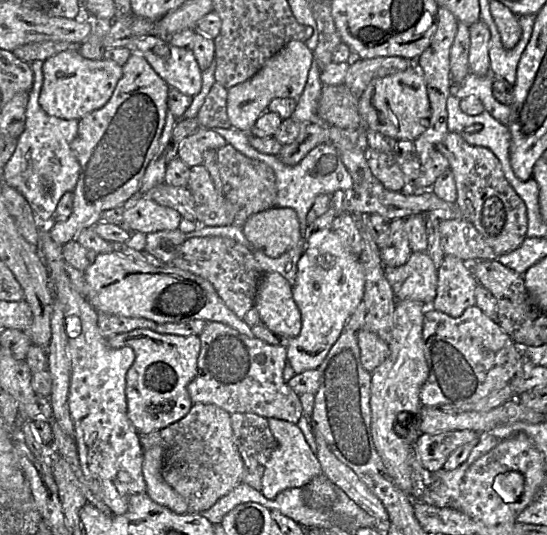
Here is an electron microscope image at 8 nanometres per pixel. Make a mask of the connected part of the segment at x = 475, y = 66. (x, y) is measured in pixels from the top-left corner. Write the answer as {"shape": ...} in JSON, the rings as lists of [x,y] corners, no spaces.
{"shape":[[[479,20],[468,26],[470,49],[468,64],[472,73],[483,76],[491,74],[489,59],[490,32],[486,23]]]}

